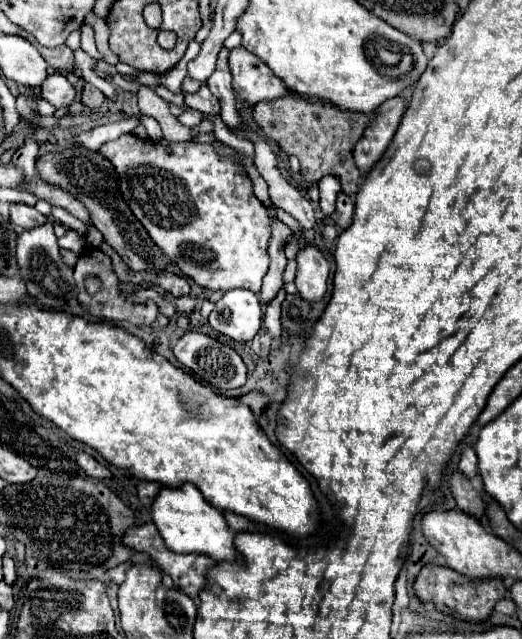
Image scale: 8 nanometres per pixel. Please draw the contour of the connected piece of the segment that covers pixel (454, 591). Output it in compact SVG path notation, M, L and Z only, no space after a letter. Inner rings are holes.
M428 562L422 566L416 582L414 582L414 590L416 596L426 602L432 600L436 602L438 610L442 610L442 604L448 606L450 610L442 610L446 614L452 614L460 620L468 620L468 622L482 622L490 616L494 604L504 598L506 594L506 586L502 578L478 578L478 580L470 580L466 576L462 576L460 572L452 570L450 566L440 566L434 562Z

